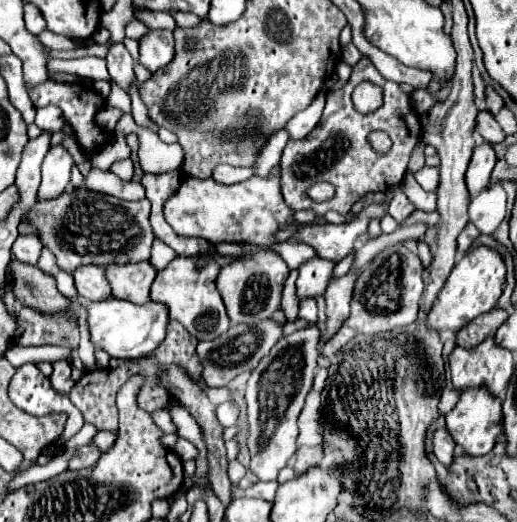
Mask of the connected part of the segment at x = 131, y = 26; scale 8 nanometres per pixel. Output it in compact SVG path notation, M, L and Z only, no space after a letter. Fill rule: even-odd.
M131 20L131 22L127 24L127 38L141 40L141 36L145 36L147 32L149 32L149 28L147 28L143 22L139 22L139 20Z

